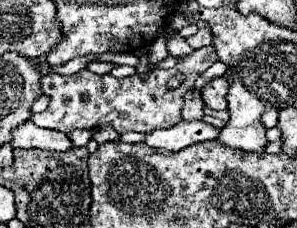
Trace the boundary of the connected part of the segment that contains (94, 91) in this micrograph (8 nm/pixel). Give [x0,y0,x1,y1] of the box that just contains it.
[32,45,218,133]

